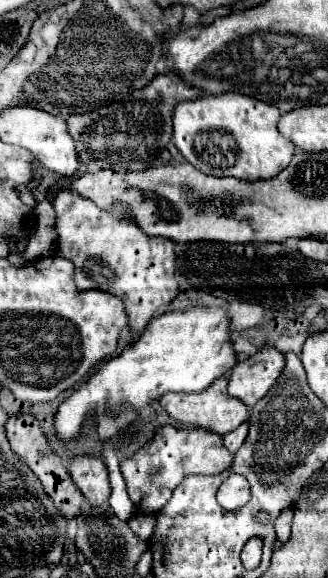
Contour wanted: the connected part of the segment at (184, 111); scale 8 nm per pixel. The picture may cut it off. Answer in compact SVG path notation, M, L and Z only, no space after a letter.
M242 93L202 95L176 105L172 139L182 157L206 175L228 175L248 181L272 179L294 155L294 143L282 137L276 127L278 119L278 107Z

